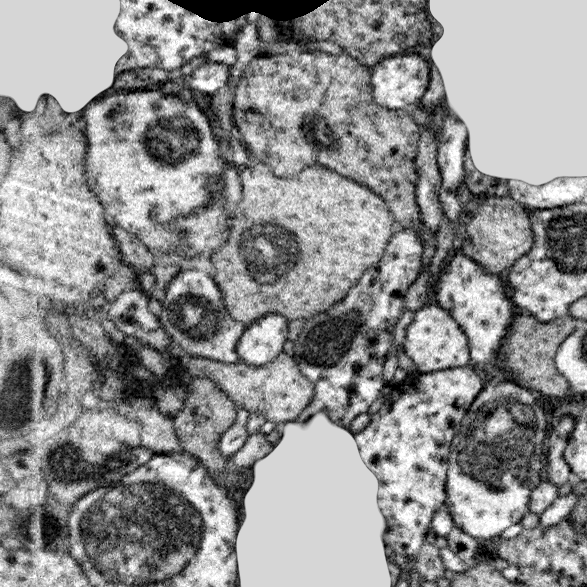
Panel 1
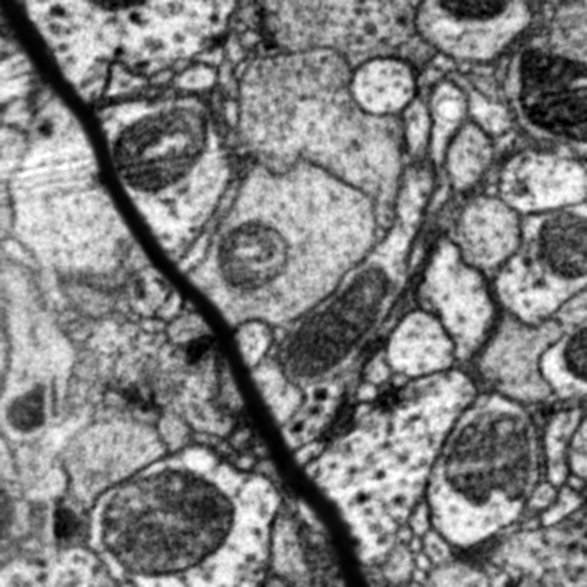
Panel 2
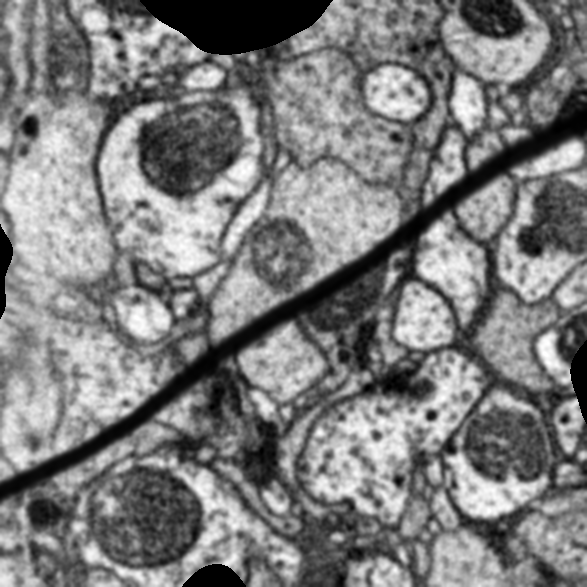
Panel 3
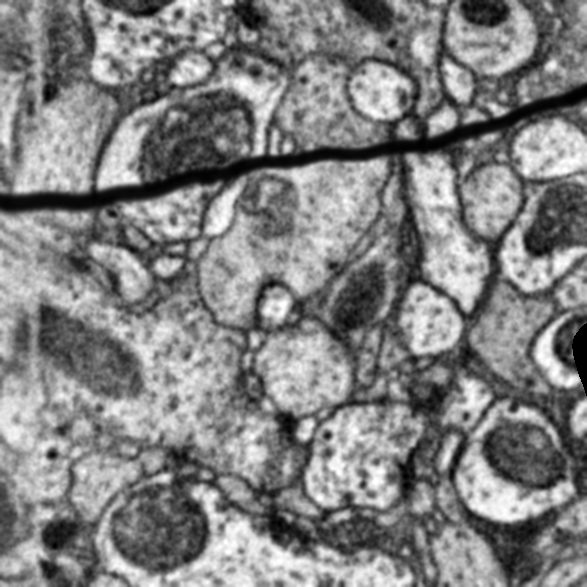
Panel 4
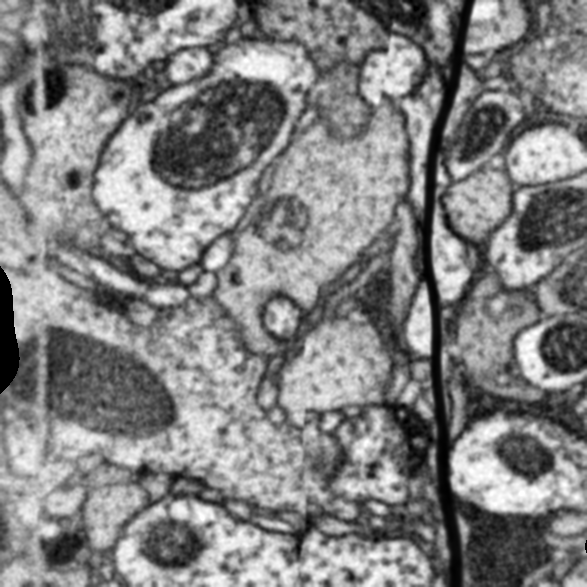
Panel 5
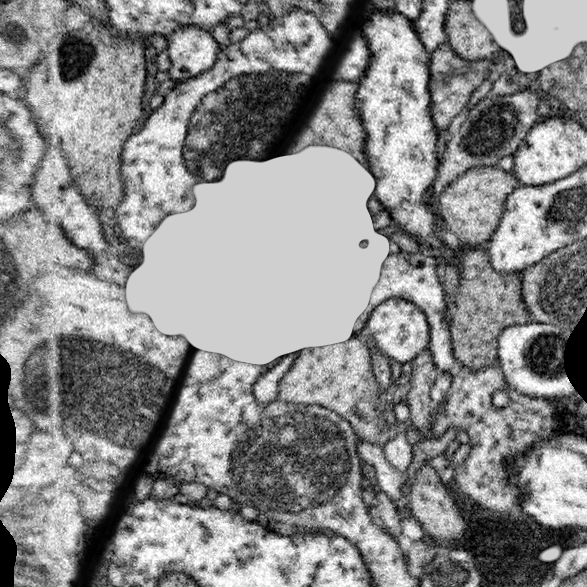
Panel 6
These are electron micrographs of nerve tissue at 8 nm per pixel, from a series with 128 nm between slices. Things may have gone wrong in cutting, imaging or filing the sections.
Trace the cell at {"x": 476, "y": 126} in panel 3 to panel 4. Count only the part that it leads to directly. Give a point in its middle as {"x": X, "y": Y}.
{"x": 460, "y": 84}

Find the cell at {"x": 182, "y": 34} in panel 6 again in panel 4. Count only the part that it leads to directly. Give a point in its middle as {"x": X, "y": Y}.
{"x": 196, "y": 68}

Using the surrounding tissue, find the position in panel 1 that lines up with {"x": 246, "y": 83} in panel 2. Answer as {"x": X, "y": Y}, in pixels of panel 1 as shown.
{"x": 255, "y": 78}

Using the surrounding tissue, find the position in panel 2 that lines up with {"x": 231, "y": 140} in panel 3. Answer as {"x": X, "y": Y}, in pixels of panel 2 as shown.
{"x": 212, "y": 135}

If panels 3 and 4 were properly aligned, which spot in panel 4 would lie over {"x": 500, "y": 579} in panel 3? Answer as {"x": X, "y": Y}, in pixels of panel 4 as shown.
{"x": 505, "y": 585}

